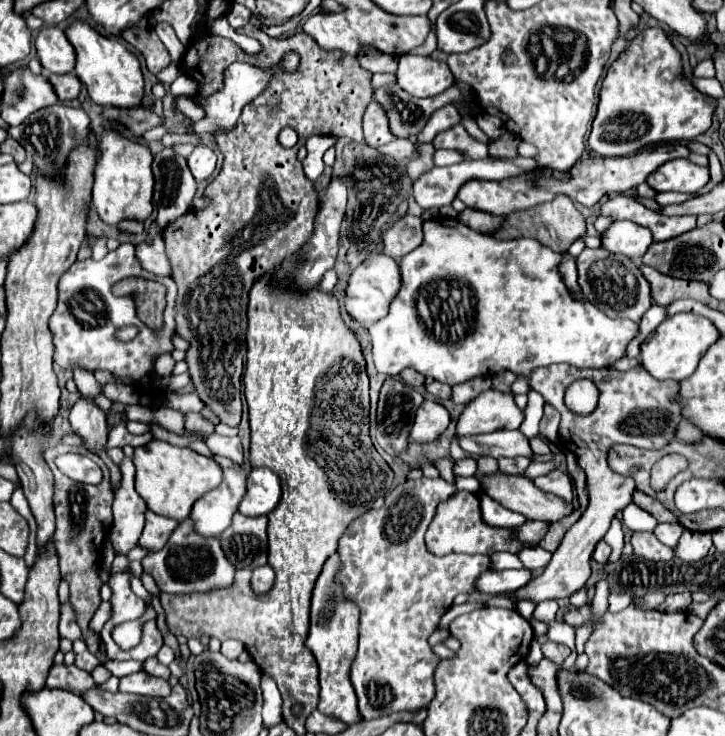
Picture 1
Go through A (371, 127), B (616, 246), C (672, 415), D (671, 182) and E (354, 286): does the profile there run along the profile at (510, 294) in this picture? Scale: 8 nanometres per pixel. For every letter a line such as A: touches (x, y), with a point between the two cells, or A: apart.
A: apart
B: apart
C: touches (568, 364)
D: apart
E: touches (393, 299)

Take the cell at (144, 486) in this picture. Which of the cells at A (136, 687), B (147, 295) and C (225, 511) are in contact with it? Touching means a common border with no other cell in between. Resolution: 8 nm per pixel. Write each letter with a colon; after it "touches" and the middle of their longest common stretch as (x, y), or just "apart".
A: apart
B: apart
C: touches (210, 490)

